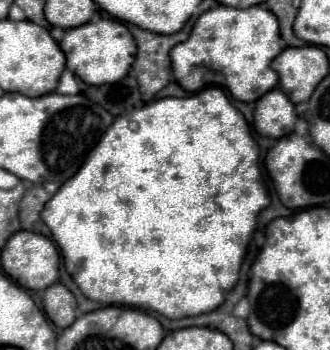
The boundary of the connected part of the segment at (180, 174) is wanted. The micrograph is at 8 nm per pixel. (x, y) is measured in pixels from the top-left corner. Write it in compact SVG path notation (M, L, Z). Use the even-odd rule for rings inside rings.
M206 87L196 95L182 97L182 99L178 97L156 99L140 109L134 109L128 117L116 117L114 123L106 129L104 137L88 155L88 161L80 167L80 171L72 179L68 179L56 191L56 195L44 205L44 211L40 215L42 215L42 221L50 227L52 237L64 255L66 271L72 275L72 279L88 299L104 305L122 305L122 307L134 307L142 311L158 311L168 319L202 315L220 307L224 303L224 293L236 285L242 257L246 253L256 227L256 217L262 209L270 205L270 198L262 183L259 165L259 146L250 135L250 127L244 115L234 107L224 89Z

